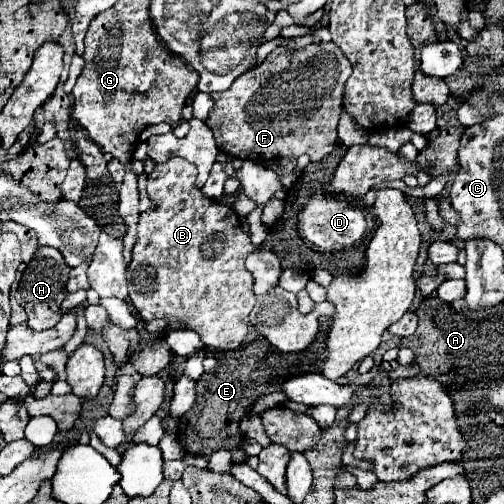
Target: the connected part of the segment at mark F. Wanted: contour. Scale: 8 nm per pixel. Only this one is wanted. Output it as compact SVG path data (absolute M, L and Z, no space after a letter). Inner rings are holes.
M334 42L310 44L304 50L276 48L268 58L234 80L234 84L224 92L212 92L214 108L206 118L206 124L214 132L216 144L222 152L240 158L268 164L278 158L298 158L308 154L312 162L324 160L334 152L338 142L338 118L342 112L344 84L350 78L350 62Z

